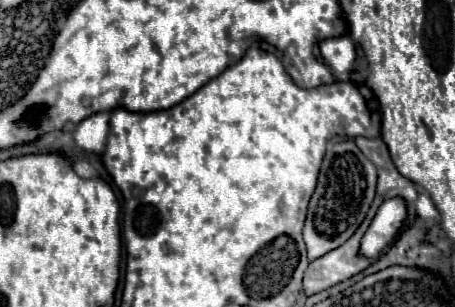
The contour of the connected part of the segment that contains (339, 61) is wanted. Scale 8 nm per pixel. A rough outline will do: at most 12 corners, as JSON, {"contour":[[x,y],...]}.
{"contour":[[348,36],[320,42],[336,80],[348,80],[354,44]]}

